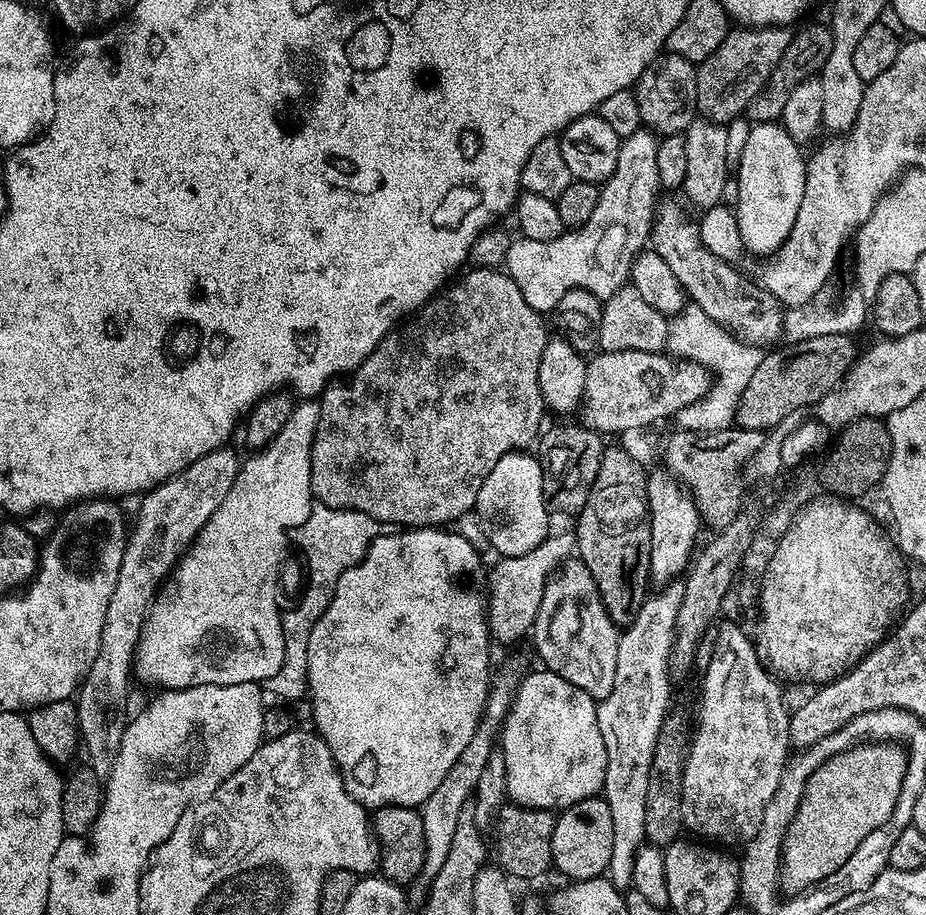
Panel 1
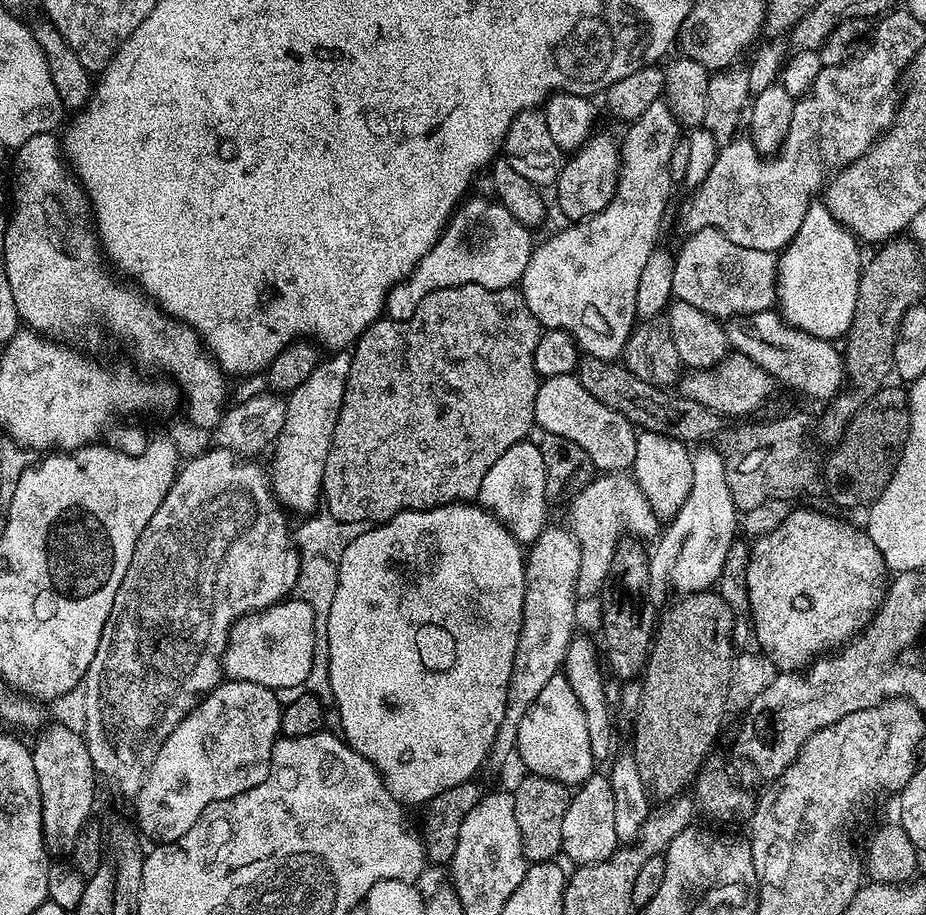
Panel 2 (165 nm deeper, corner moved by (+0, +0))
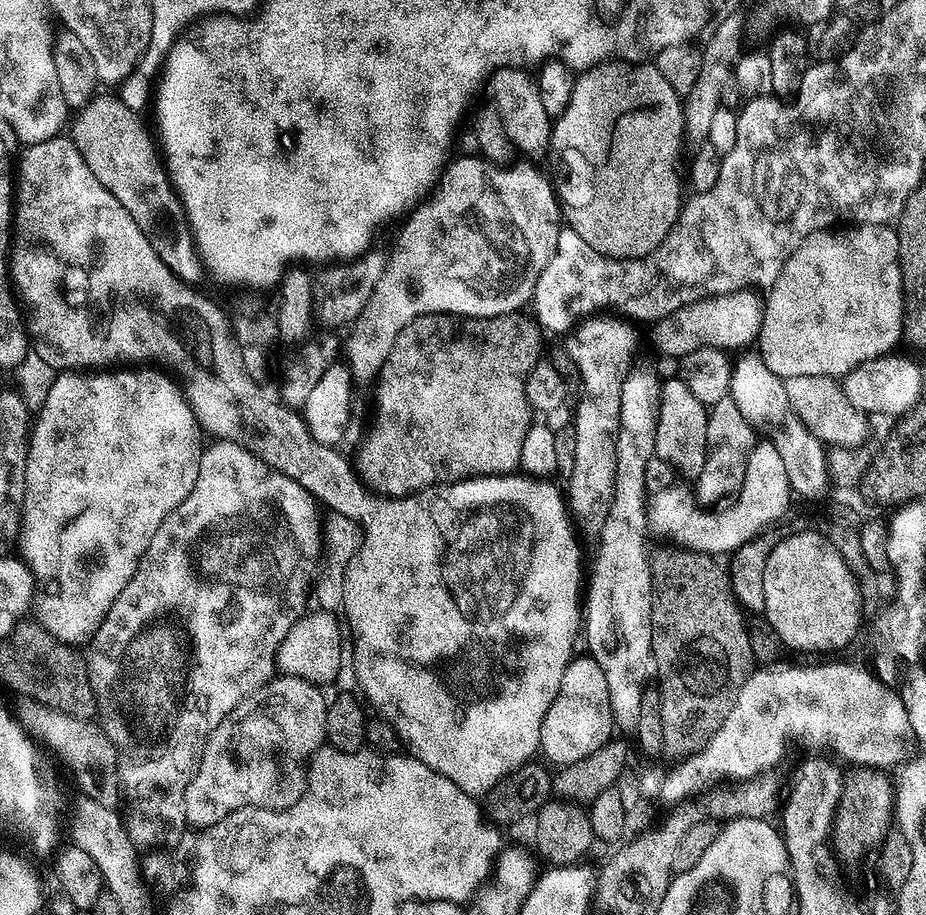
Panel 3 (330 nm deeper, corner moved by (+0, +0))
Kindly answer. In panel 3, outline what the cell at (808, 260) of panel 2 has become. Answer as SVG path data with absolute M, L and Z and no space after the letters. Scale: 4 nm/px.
M854 224L851 226L833 226L822 228L817 232L811 232L804 237L795 248L789 252L784 259L784 264L780 267L780 273L776 279L768 285L766 295L762 300L762 311L760 314L760 332L758 335L758 345L760 353L758 359L761 364L769 367L774 375L779 376L783 381L799 376L823 376L831 377L830 374L841 375L859 366L867 360L878 359L885 355L887 348L898 332L899 324L902 320L902 281L899 275L899 244L896 238L895 227L887 224Z

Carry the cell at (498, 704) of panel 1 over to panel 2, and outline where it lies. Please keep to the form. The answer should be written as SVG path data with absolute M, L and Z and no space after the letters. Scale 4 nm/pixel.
M546 526L542 534L530 545L524 561L526 574L526 594L524 613L518 638L518 650L514 658L514 670L510 674L510 686L506 698L506 714L490 753L491 763L504 764L508 755L516 752L518 726L530 710L534 698L564 667L567 650L572 645L576 631L576 579L580 565L580 547L567 527Z

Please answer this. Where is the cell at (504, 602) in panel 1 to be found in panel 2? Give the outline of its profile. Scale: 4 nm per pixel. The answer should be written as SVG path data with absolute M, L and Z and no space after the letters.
M605 472L597 475L592 481L571 497L572 509L568 512L567 523L573 538L580 547L580 565L576 579L576 595L592 596L603 589L612 570L612 559L620 541L628 538L655 537L658 532L658 521L650 502L642 494L631 475L619 472Z

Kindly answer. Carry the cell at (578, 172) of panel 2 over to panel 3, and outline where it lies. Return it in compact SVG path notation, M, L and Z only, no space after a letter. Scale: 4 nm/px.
M609 60L606 64L596 64L592 68L583 69L573 79L572 93L570 94L570 102L566 106L566 110L562 110L562 114L555 117L552 125L552 142L550 145L550 161L552 160L552 168L556 171L556 180L554 176L554 191L558 201L558 212L562 217L564 215L563 223L574 230L574 234L578 234L578 238L582 238L582 242L586 242L586 246L590 246L598 254L603 256L613 256L616 260L625 260L627 258L635 258L637 256L645 256L648 252L652 251L657 244L663 239L665 233L675 223L676 215L680 212L682 207L682 195L680 196L680 180L676 177L676 151L680 148L680 140L682 144L682 137L684 136L684 111L682 109L681 97L676 97L677 89L669 82L668 77L661 74L656 69L655 63L652 62L625 62L622 60Z

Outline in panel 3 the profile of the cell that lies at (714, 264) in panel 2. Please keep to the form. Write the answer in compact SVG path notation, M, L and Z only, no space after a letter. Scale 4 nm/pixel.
M735 290L719 294L708 294L704 300L696 300L693 304L681 303L672 309L668 315L651 325L651 343L660 340L660 345L655 347L657 353L662 354L665 348L668 351L663 355L668 358L684 358L689 353L697 352L701 348L744 348L748 343L755 341L760 332L760 314L762 300L752 290Z

